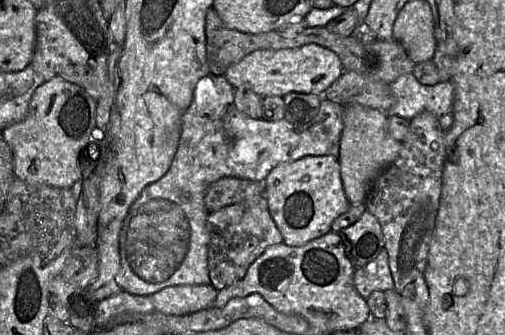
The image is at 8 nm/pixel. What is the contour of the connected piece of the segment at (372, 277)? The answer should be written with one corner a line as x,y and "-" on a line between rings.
382,249
374,261
355,269
354,284
365,299
374,291
385,292
395,288
386,249

